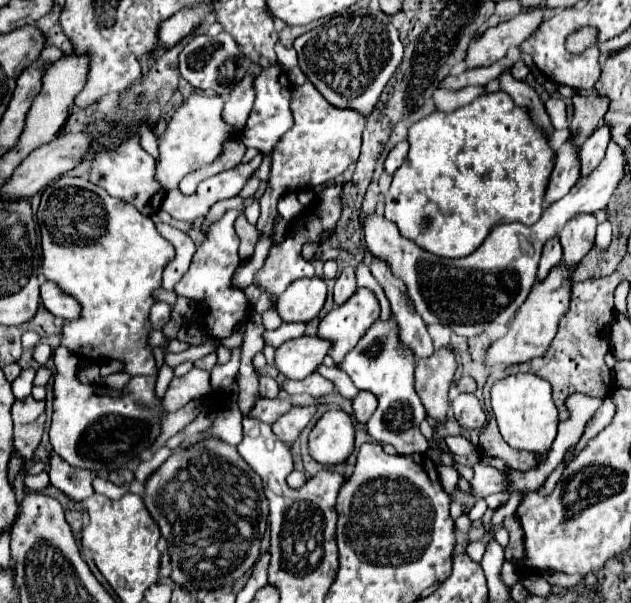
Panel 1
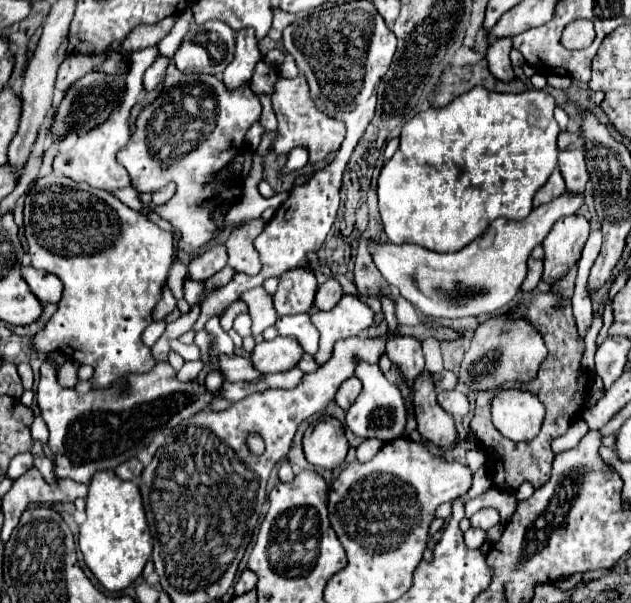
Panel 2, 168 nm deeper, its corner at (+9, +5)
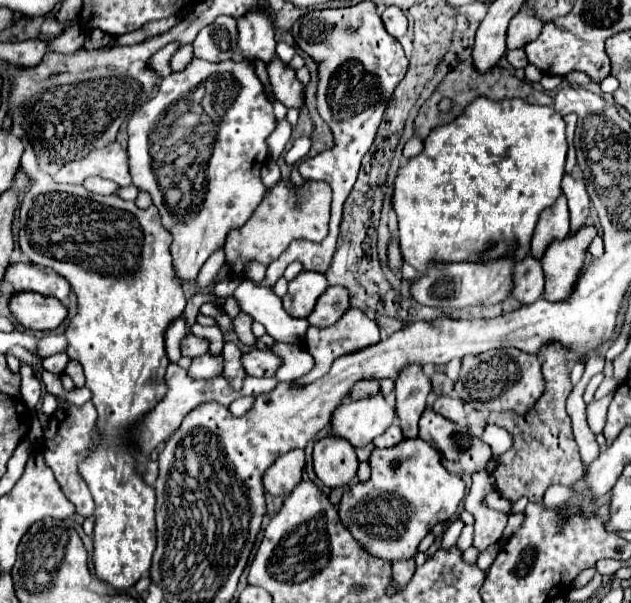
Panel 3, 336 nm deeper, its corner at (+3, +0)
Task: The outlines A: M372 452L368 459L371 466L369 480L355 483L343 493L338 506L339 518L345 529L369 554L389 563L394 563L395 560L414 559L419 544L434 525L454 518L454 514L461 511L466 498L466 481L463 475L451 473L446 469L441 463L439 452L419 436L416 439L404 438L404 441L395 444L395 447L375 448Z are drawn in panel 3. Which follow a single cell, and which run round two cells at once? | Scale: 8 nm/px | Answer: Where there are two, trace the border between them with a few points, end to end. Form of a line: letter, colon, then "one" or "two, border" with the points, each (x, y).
A: one

